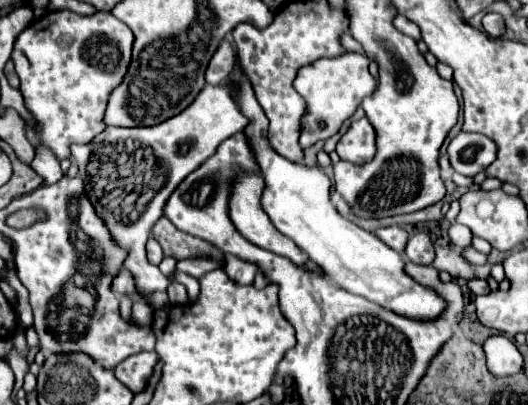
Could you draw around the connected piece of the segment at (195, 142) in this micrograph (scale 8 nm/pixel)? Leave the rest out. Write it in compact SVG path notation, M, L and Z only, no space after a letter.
M206 85L198 97L192 101L190 107L186 107L180 115L152 125L152 127L106 127L92 143L88 145L72 145L70 151L78 161L80 177L84 179L84 191L96 207L96 215L104 219L108 225L108 231L112 235L112 241L126 251L124 267L134 275L136 289L140 293L152 293L152 291L166 291L168 289L168 277L160 273L156 265L150 265L146 259L146 241L150 237L152 225L164 215L164 203L168 201L168 195L178 187L180 181L184 181L186 175L190 175L194 169L198 169L214 151L216 147L228 139L230 135L242 131L246 127L246 117L240 113L238 105L232 101L228 87L224 85Z

